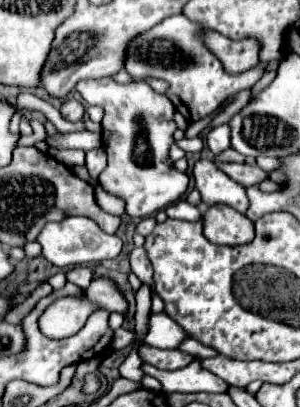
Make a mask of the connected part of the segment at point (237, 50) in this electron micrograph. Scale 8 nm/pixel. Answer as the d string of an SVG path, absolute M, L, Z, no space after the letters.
M206 32L206 44L208 48L220 58L226 72L246 72L258 64L258 50L260 44L256 40L230 40L220 36L218 32Z

